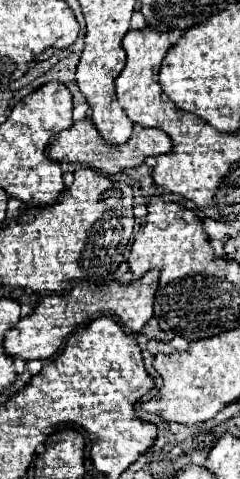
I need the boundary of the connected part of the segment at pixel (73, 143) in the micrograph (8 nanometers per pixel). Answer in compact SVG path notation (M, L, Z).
M90 119L86 121L78 121L74 123L70 129L60 131L58 135L54 135L54 139L48 145L48 157L52 161L58 163L76 163L76 165L86 165L102 175L116 175L134 167L140 167L144 163L146 157L156 157L160 153L168 153L172 149L172 141L164 131L158 129L144 129L138 131L130 137L130 141L126 141L124 145L118 147L110 147L106 143L102 143L102 137L98 135L94 123Z

